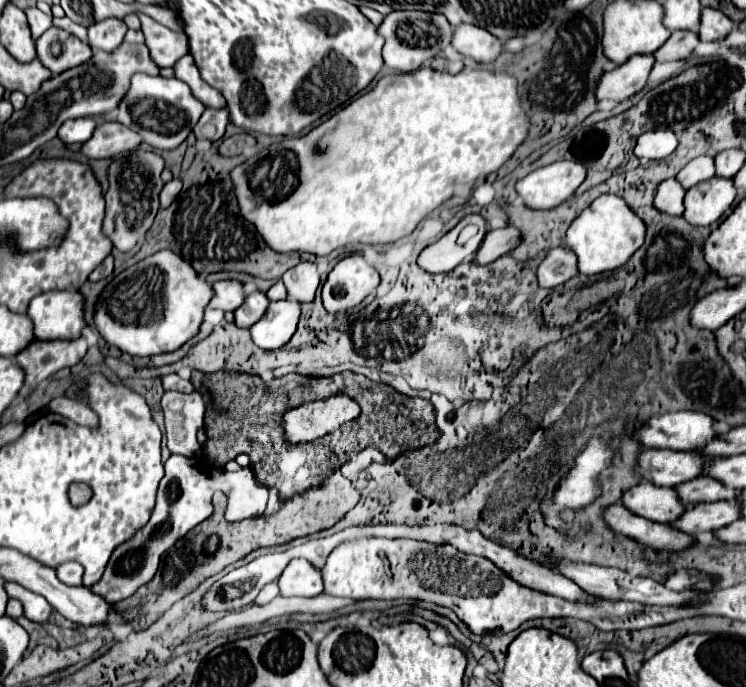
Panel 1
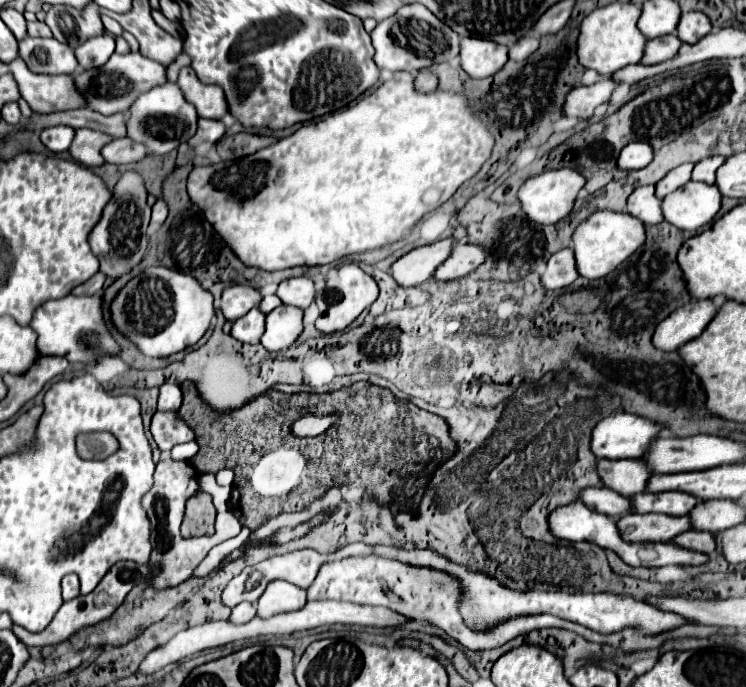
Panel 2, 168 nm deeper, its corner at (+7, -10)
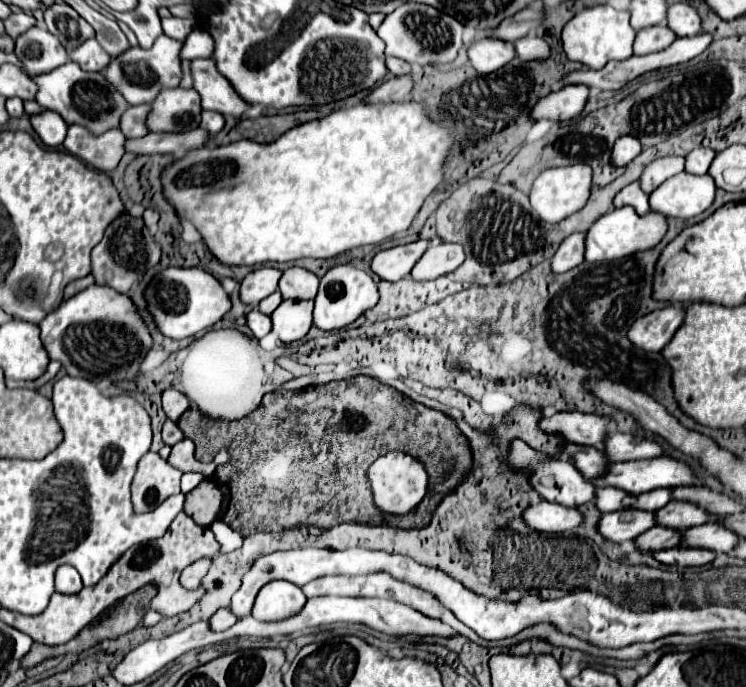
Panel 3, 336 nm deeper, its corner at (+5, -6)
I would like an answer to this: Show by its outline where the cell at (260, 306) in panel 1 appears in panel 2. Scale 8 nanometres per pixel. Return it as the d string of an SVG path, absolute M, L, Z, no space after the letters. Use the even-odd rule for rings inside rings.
M252 308L246 316L242 316L234 322L232 336L246 344L258 344L260 336L264 334L264 320L266 320L266 316L258 308Z

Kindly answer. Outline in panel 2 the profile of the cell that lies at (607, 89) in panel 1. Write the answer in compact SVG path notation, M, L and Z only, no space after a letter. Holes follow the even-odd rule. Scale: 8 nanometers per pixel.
M602 78L592 86L578 86L568 92L568 100L564 102L564 116L574 116L580 120L588 120L596 106L610 100L616 82L610 78Z

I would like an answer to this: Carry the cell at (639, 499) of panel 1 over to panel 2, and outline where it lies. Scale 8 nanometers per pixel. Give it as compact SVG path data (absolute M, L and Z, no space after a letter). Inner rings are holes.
M584 488L584 492L580 492L580 502L586 504L588 508L608 514L608 516L624 516L628 514L630 508L630 500L610 488Z

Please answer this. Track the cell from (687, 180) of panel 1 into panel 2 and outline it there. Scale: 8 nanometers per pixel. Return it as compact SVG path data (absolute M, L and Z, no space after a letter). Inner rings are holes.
M680 164L676 168L672 168L658 184L656 184L656 196L658 198L664 198L666 194L674 192L676 188L682 188L688 180L690 180L690 172L692 172L692 164Z

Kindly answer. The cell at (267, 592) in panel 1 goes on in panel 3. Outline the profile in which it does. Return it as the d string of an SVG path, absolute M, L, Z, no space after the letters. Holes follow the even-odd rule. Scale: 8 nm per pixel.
M220 608L212 618L210 618L210 624L212 624L212 628L216 628L216 632L220 632L220 630L226 630L226 628L230 628L230 626L234 626L236 624L236 614L230 610L230 608Z

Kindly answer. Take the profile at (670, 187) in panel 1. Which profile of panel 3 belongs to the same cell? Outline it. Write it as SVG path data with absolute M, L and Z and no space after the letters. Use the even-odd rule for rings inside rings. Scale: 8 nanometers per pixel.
M638 182L628 184L626 188L622 188L622 192L618 192L618 198L614 198L614 206L616 208L634 206L640 216L646 216L646 214L652 212L650 202L648 202L648 194L642 192L642 188L640 188Z

